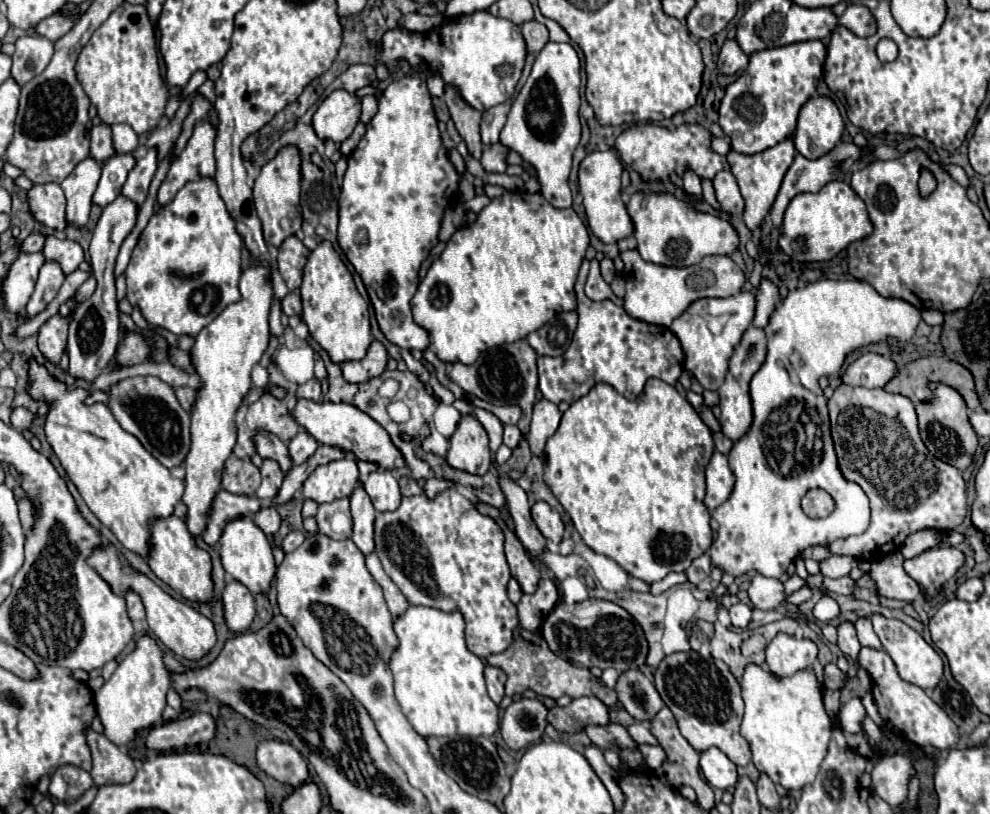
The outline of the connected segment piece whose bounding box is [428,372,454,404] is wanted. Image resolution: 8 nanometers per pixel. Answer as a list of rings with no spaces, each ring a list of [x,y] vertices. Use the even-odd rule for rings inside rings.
[[[434,372],[430,374],[430,382],[428,382],[428,384],[430,384],[430,388],[434,390],[434,394],[436,394],[444,404],[452,404],[452,402],[454,402],[454,394],[438,382],[438,378],[436,378]]]

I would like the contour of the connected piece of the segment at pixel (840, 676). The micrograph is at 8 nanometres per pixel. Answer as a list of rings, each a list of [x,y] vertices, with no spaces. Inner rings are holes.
[[[830,662],[830,664],[824,668],[824,686],[826,686],[826,688],[842,690],[846,682],[848,682],[848,676],[846,676],[834,662]]]

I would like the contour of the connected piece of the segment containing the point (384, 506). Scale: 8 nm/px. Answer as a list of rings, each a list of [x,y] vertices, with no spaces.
[[[376,470],[364,482],[364,488],[376,508],[376,512],[396,510],[400,506],[400,488],[398,480],[390,470]]]

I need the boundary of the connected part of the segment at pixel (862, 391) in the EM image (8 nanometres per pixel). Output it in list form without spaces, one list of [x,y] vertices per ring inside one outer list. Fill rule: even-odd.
[[[842,384],[834,390],[834,396],[828,400],[832,438],[836,444],[836,454],[842,474],[860,484],[866,496],[870,498],[872,520],[864,534],[850,536],[846,540],[836,540],[828,548],[832,554],[844,554],[854,558],[874,558],[878,554],[892,552],[902,546],[902,542],[924,528],[936,528],[940,532],[954,530],[964,522],[966,516],[966,486],[962,474],[950,464],[938,460],[928,452],[918,434],[918,419],[914,412],[914,402],[902,394],[888,394],[882,388],[852,388]]]

